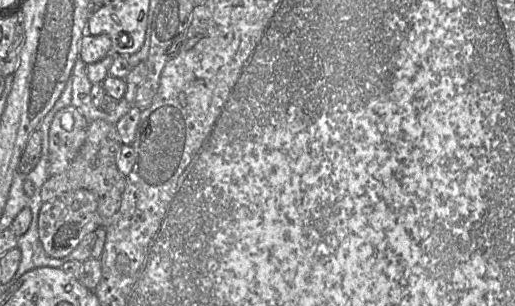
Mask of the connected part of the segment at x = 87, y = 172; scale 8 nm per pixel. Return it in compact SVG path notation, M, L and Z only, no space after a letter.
M102 119L90 122L85 142L72 164L63 173L50 176L42 186L43 203L77 189L90 190L97 196L101 228L107 228L121 206L126 186L126 176L117 167L117 158L122 146L121 138L114 124Z

